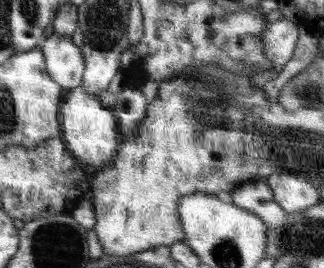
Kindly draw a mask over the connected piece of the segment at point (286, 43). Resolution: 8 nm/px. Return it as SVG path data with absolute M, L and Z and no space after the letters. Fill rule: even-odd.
M283 19L266 25L267 28L261 32L261 41L263 42L265 57L273 62L274 67L282 68L282 66L291 59L294 48L296 48L296 42L298 40L298 24Z

